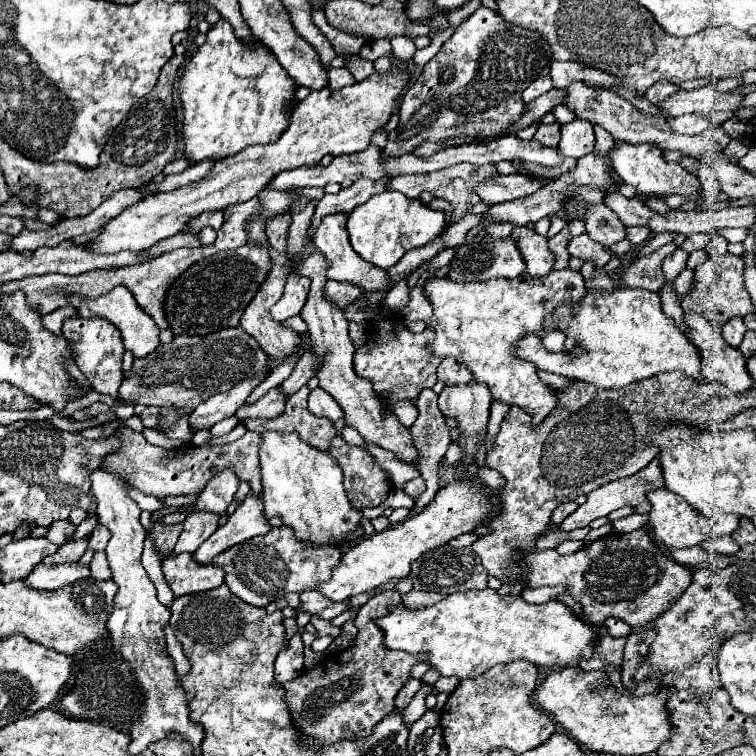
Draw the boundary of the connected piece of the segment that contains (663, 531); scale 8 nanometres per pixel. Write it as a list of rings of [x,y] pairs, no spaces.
[[[668,489],[650,491],[648,501],[652,503],[650,525],[652,525],[652,531],[654,531],[654,537],[658,541],[662,541],[668,549],[686,549],[686,547],[702,545],[702,541],[708,541],[712,537],[732,535],[740,525],[740,517],[736,517],[736,515],[722,515],[722,517],[716,517],[716,519],[704,517],[702,513],[694,511],[680,495],[670,493]]]

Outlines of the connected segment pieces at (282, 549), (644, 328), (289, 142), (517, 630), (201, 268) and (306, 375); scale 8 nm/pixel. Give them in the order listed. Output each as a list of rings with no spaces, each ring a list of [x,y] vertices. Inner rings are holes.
[[[280,525],[272,527],[266,535],[248,539],[240,545],[234,545],[226,553],[220,553],[220,557],[216,557],[212,565],[224,569],[224,583],[236,597],[254,607],[266,607],[286,593],[316,589],[320,583],[332,577],[332,571],[340,565],[340,559],[342,551],[338,547],[322,547],[322,551],[306,547],[294,537],[292,527]]]
[[[616,289],[612,295],[588,291],[584,301],[576,307],[558,307],[556,315],[546,319],[546,329],[566,331],[566,353],[546,351],[536,335],[524,337],[516,347],[520,359],[532,361],[542,371],[604,389],[622,389],[664,371],[684,371],[698,383],[708,381],[702,373],[702,355],[698,353],[698,347],[662,311],[658,293],[648,293],[644,289]],[[576,343],[586,349],[584,355],[572,353]]]
[[[392,69],[390,73],[386,75],[372,75],[370,79],[364,79],[360,83],[354,83],[350,87],[344,87],[342,91],[330,91],[328,87],[320,89],[320,91],[312,91],[304,101],[300,101],[294,111],[292,111],[292,119],[290,119],[290,125],[288,129],[280,135],[278,141],[274,143],[266,143],[266,145],[250,145],[248,149],[236,153],[234,157],[226,157],[226,159],[220,159],[216,161],[216,165],[212,167],[212,171],[202,179],[202,181],[196,181],[188,187],[182,187],[182,189],[174,189],[174,191],[168,191],[168,193],[156,193],[156,195],[148,195],[144,197],[144,201],[138,201],[130,207],[126,207],[118,217],[114,217],[112,221],[108,221],[98,237],[94,237],[92,241],[86,241],[84,247],[90,251],[90,253],[118,253],[118,251],[144,251],[148,247],[152,247],[156,241],[162,241],[166,237],[172,237],[176,235],[178,231],[184,229],[184,225],[192,219],[192,217],[198,217],[200,213],[204,211],[220,211],[220,209],[226,209],[228,205],[234,205],[234,203],[240,203],[240,201],[248,201],[252,197],[256,197],[262,189],[266,189],[268,181],[272,177],[276,177],[276,173],[280,171],[290,171],[290,169],[296,169],[296,167],[302,167],[302,165],[318,165],[320,159],[330,153],[330,155],[344,155],[344,153],[356,153],[356,151],[362,151],[370,145],[370,137],[376,129],[384,127],[384,123],[390,119],[392,111],[396,109],[396,103],[398,103],[398,95],[402,95],[406,83],[408,83],[410,75],[406,71],[400,71],[400,69]]]
[[[494,589],[484,591],[460,591],[452,593],[440,603],[412,611],[408,607],[390,609],[390,613],[378,619],[380,629],[384,631],[384,645],[390,649],[402,649],[408,653],[430,653],[430,665],[436,667],[444,677],[460,677],[460,679],[476,679],[484,675],[498,663],[512,663],[512,661],[530,661],[540,667],[548,669],[564,669],[580,667],[580,659],[592,659],[598,647],[600,629],[586,625],[564,605],[562,601],[548,601],[544,605],[528,605],[522,597],[502,597]]]
[[[246,243],[234,251],[220,251],[208,259],[202,259],[188,267],[172,283],[164,299],[164,315],[174,335],[208,335],[220,329],[240,325],[240,317],[248,303],[266,281],[272,267],[270,253],[262,245]]]
[[[306,351],[294,365],[290,377],[278,385],[278,391],[288,399],[292,393],[308,383],[308,379],[312,377],[312,369],[316,369],[316,361],[312,361],[312,351]]]

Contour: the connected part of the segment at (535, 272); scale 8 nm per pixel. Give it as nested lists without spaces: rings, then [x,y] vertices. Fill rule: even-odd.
[[[514,227],[512,231],[512,239],[518,243],[518,249],[526,261],[526,269],[532,277],[544,277],[552,271],[552,263],[554,263],[554,255],[548,251],[548,237],[538,235],[534,229],[530,227]]]

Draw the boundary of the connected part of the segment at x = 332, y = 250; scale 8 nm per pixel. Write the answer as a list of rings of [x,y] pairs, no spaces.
[[[346,213],[328,215],[328,217],[322,219],[320,227],[318,227],[316,233],[314,233],[314,243],[316,243],[318,251],[324,253],[324,257],[330,261],[330,269],[328,269],[328,273],[326,273],[328,279],[356,285],[356,287],[360,287],[364,293],[370,293],[370,291],[390,291],[394,285],[392,285],[388,273],[386,273],[384,269],[376,269],[374,265],[368,265],[368,263],[352,249],[352,245],[350,245],[350,241],[348,241],[346,221],[348,221],[348,215],[346,215]]]

